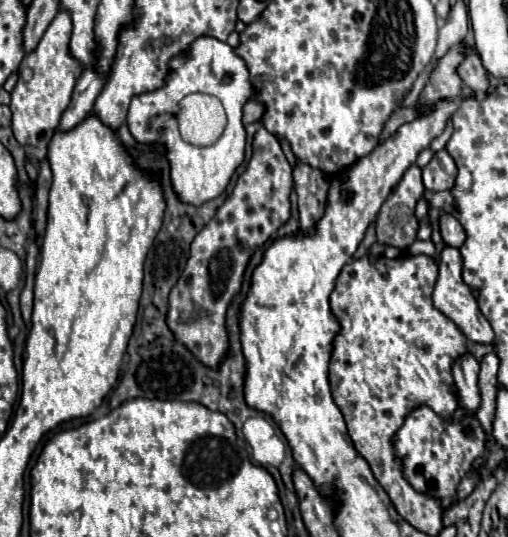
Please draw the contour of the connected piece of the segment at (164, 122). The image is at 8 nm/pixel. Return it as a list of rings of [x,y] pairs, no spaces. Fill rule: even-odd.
[[[202,36],[194,40],[190,46],[190,56],[178,56],[170,60],[170,76],[166,78],[166,86],[138,94],[130,102],[128,110],[128,128],[130,134],[138,144],[156,148],[162,146],[166,152],[166,160],[170,164],[170,180],[172,180],[172,190],[184,204],[192,206],[202,206],[204,202],[220,196],[238,166],[244,162],[246,156],[246,128],[242,124],[242,108],[246,102],[254,96],[254,86],[250,82],[250,74],[246,68],[246,62],[236,54],[232,46],[226,42],[214,40],[210,36]],[[224,78],[230,78],[224,82]],[[202,92],[216,96],[228,116],[226,128],[222,136],[210,144],[210,146],[192,146],[182,140],[180,130],[178,130],[178,110],[180,102],[184,96]]]

